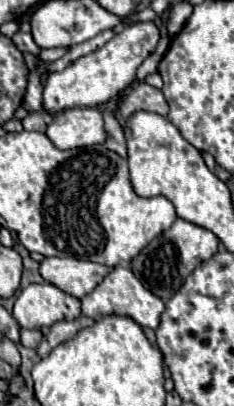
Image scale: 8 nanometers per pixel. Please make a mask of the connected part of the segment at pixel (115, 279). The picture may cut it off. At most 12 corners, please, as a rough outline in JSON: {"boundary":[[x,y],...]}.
{"boundary":[[115,266],[81,298],[81,314],[123,314],[157,328],[165,304]]}

